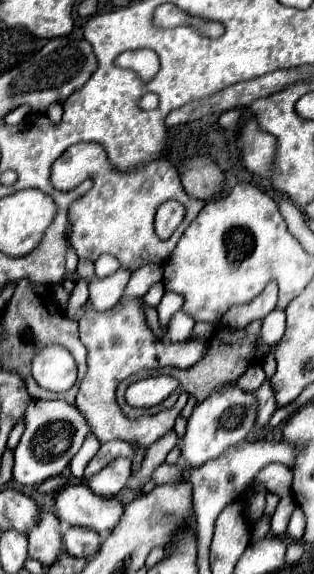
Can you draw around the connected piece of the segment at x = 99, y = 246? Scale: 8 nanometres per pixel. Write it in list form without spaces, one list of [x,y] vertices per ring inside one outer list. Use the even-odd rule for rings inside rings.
[[[75,144],[55,160],[53,174],[51,174],[51,184],[55,188],[71,190],[87,178],[95,180],[95,186],[83,198],[79,198],[79,202],[71,204],[68,212],[69,241],[73,244],[79,260],[95,262],[101,254],[111,254],[121,262],[125,270],[131,272],[141,268],[143,264],[151,264],[151,262],[163,264],[169,258],[169,254],[175,250],[177,240],[181,238],[185,228],[195,220],[195,216],[205,206],[205,202],[193,200],[185,194],[179,172],[171,174],[171,162],[167,158],[155,160],[145,168],[117,172],[111,170],[103,146]],[[165,200],[177,200],[187,210],[183,224],[175,230],[175,234],[169,240],[157,238],[153,230],[155,210]]]

